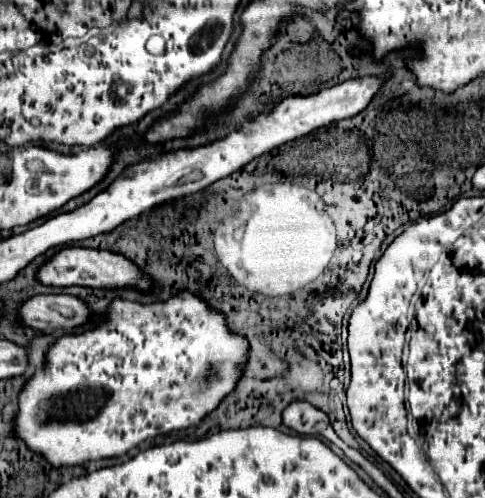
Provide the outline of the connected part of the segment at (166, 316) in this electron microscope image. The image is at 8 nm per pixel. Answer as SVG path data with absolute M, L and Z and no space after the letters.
M188 291L172 297L166 303L152 303L152 305L138 305L132 301L116 299L110 305L104 325L96 325L82 335L64 335L48 351L44 367L26 383L24 391L18 397L20 409L16 415L16 437L24 439L28 443L28 447L32 447L34 451L40 451L40 455L48 455L48 463L56 463L56 467L62 467L62 465L84 465L92 459L118 457L118 455L128 453L128 449L136 447L138 443L142 443L148 437L156 437L160 433L180 431L190 425L196 425L204 415L208 415L208 411L218 407L222 397L226 397L236 387L236 383L240 379L240 365L242 365L242 361L246 361L246 351L248 351L246 341L242 341L238 335L232 335L232 333L222 335L224 331L228 331L224 325L224 315L216 315L216 311L212 311L212 307L208 307L208 303L202 303L202 299L198 299L196 295L192 295Z

